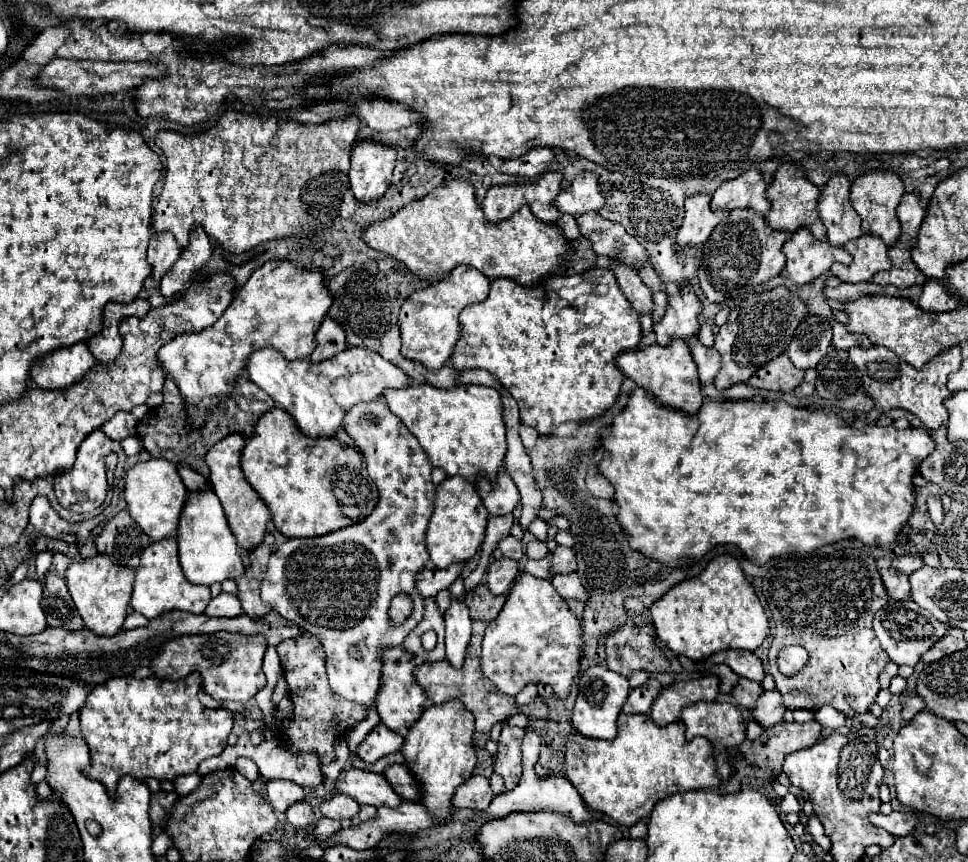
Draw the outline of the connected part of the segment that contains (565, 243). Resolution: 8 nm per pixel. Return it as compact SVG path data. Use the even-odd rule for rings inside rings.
M453 180L423 200L403 206L393 218L373 224L363 234L365 242L403 262L417 278L439 282L459 264L485 270L487 278L513 278L521 286L537 286L545 278L561 272L563 262L573 254L571 242L557 224L545 224L533 216L529 206L521 206L511 218L499 224L487 224L479 208L473 186L465 180Z

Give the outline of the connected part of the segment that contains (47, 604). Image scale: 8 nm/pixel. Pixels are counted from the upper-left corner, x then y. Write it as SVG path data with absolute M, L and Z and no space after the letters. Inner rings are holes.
M49 572L45 576L45 588L43 588L43 600L41 606L47 614L47 622L53 628L65 628L65 630L83 630L83 618L79 616L69 590L67 590L67 582Z

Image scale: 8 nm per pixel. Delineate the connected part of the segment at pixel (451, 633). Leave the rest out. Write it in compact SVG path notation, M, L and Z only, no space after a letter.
M457 578L457 582L451 584L451 606L445 612L445 646L447 646L447 660L461 668L465 660L465 648L471 638L471 616L469 606L465 604L465 584L463 578Z

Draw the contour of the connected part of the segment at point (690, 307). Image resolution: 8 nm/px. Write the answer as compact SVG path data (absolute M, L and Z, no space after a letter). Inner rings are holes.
M689 286L679 294L669 296L669 306L663 320L653 326L657 344L669 346L675 338L691 340L697 336L701 332L701 312L703 304Z

